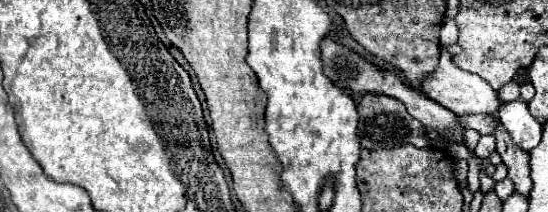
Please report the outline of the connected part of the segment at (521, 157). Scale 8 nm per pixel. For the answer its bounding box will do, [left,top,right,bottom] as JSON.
[493,120,531,196]

